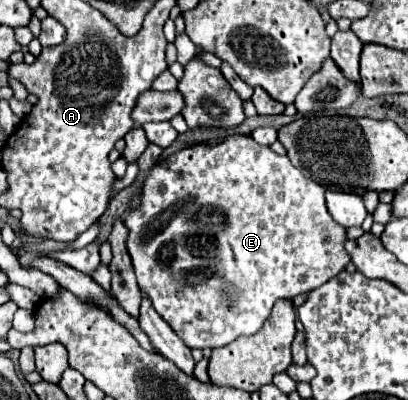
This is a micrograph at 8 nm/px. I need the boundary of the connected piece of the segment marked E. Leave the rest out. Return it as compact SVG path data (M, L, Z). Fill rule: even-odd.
M231 135L227 141L209 147L209 145L191 145L185 147L167 159L159 161L149 177L145 179L145 189L143 189L143 201L141 207L127 213L125 225L129 227L129 239L127 239L127 249L133 259L133 269L137 275L137 283L143 293L149 295L155 311L175 329L175 333L185 341L187 347L191 349L215 349L233 343L237 337L243 335L255 335L263 321L267 321L273 305L277 299L293 299L295 295L309 293L335 277L337 273L345 271L347 263L351 257L345 253L345 241L347 233L343 225L337 225L325 207L325 189L317 185L313 179L305 177L297 167L291 165L289 157L281 157L273 153L269 147L255 143L251 135Z

